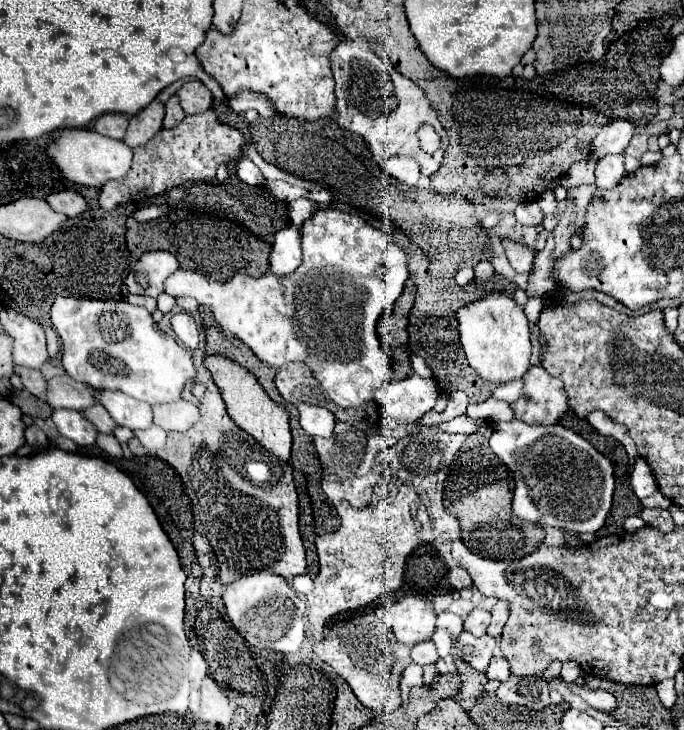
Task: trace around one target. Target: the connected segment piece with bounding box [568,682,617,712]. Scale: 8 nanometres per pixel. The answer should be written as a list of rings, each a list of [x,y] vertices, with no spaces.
[[[570,682],[568,688],[572,688],[574,694],[578,694],[591,708],[599,712],[612,712],[616,708],[616,698],[609,692],[604,690],[592,691],[592,689],[578,686],[574,682]]]

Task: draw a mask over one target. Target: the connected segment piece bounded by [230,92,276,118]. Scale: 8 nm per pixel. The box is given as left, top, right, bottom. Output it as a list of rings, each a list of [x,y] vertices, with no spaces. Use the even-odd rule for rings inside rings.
[[[252,92],[236,94],[236,98],[230,98],[230,106],[234,112],[244,112],[248,108],[256,108],[262,118],[276,118],[276,114],[272,112],[272,104],[268,104],[268,100],[264,100],[264,96],[260,96],[260,94],[252,94]]]

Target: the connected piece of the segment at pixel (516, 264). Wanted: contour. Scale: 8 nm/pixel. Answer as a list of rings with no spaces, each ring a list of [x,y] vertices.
[[[502,240],[506,248],[506,256],[512,264],[512,268],[520,274],[530,274],[532,272],[532,262],[534,262],[534,250],[530,246],[518,244],[514,240]]]

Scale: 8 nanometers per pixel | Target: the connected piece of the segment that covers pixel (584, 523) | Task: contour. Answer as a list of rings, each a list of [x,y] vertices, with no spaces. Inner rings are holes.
[[[522,420],[496,422],[492,436],[500,436],[500,442],[492,444],[498,454],[510,466],[516,466],[520,476],[512,510],[524,522],[548,524],[578,534],[598,532],[612,508],[614,470],[606,456],[602,456],[580,434],[554,424],[554,426],[530,426]]]

